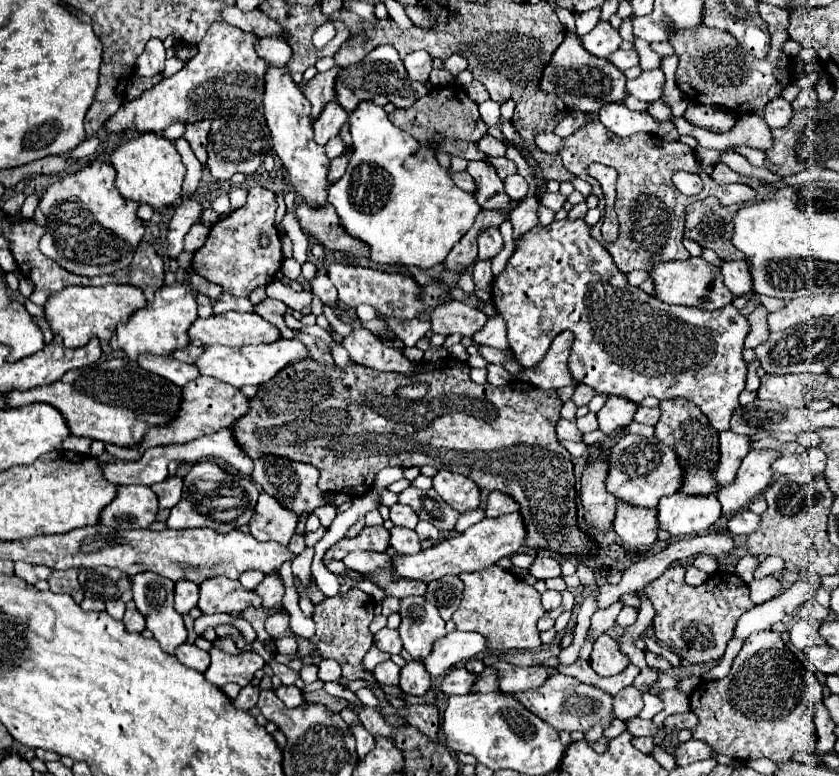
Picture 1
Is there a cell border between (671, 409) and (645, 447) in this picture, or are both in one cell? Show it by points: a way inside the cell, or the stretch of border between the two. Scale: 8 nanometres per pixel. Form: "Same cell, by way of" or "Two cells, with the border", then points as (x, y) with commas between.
Two cells, with the border (654, 435), (670, 448), (674, 448), (675, 455), (678, 455), (679, 463), (681, 463), (683, 468), (683, 486), (681, 491)

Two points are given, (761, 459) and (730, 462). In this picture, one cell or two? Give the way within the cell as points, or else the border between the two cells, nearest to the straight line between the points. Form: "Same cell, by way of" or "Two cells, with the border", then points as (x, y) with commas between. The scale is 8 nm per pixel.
Two cells, with the border (718, 490), (734, 483), (738, 470), (740, 469), (742, 460), (748, 455), (748, 452), (751, 449)

